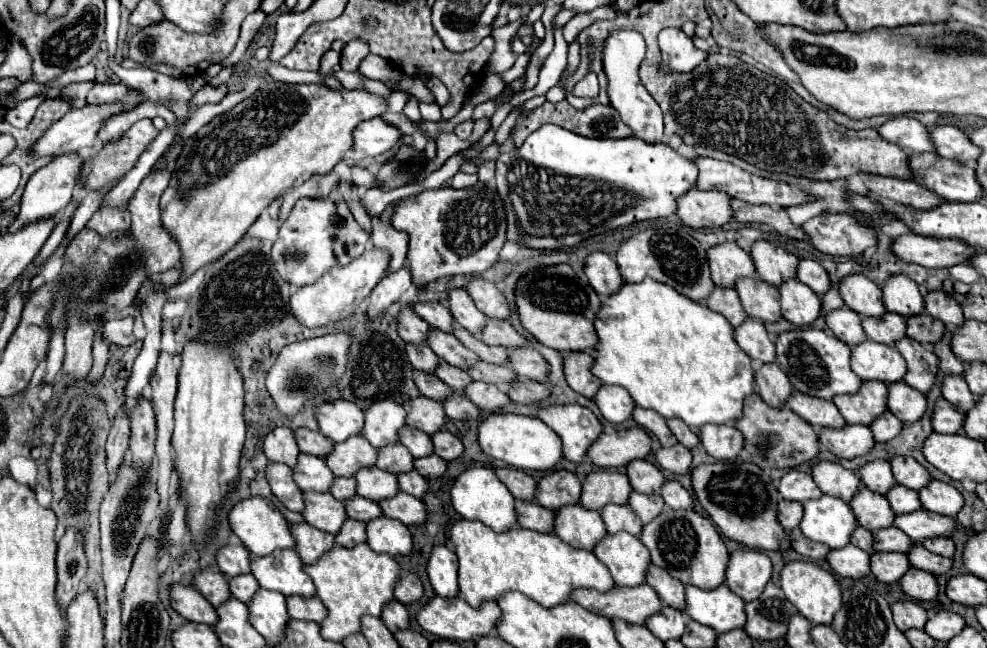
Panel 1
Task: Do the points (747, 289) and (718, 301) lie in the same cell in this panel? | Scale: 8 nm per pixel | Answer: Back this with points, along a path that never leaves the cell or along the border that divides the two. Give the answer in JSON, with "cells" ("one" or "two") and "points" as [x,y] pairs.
{"cells":"two","points":[[735,289],[738,292],[738,295],[740,296],[742,307],[744,307],[744,311],[748,314],[748,317]]}

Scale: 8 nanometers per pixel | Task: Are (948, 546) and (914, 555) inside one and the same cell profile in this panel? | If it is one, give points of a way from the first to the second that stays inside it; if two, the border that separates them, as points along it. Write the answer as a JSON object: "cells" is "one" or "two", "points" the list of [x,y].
{"cells":"two","points":[[921,543],[930,553],[935,553],[936,555],[941,555],[942,557],[952,558]]}

